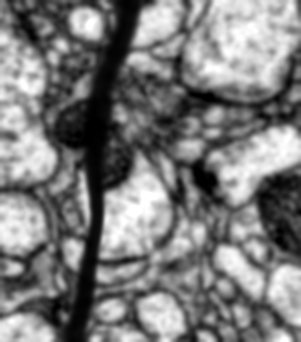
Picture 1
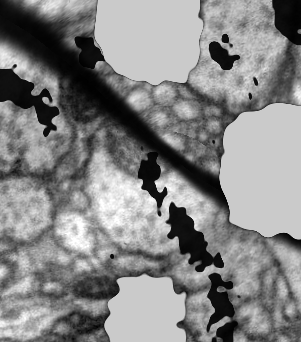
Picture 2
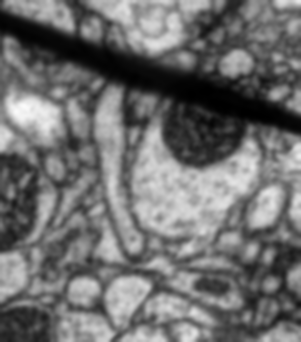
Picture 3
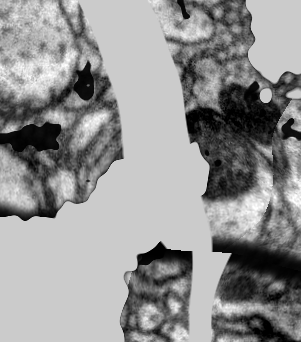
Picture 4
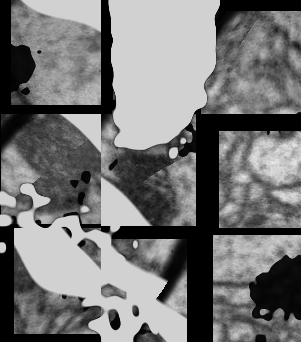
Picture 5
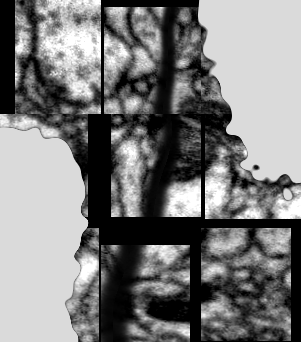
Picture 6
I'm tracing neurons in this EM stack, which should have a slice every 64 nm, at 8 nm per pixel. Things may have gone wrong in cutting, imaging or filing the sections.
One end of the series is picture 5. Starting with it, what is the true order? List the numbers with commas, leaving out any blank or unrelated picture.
5, 1, 4, 2, 6, 3

